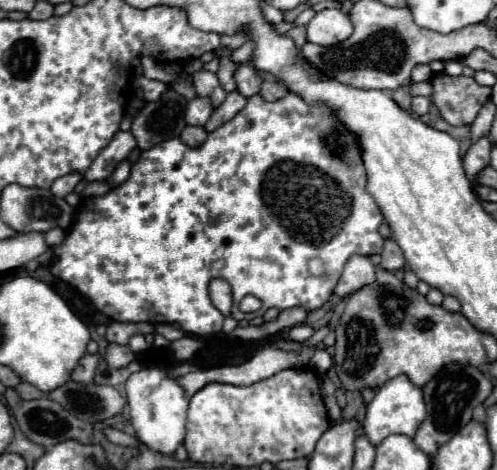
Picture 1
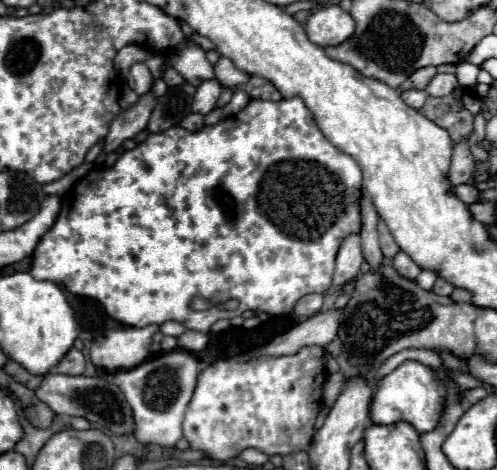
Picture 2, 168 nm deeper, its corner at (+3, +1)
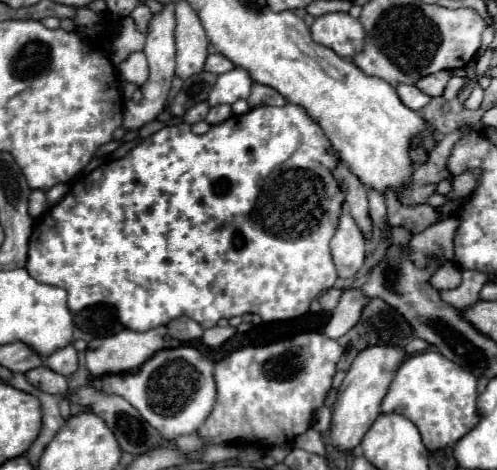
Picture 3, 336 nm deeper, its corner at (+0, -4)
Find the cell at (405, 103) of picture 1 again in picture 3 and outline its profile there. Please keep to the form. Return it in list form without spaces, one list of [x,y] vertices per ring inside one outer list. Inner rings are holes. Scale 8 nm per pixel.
[[[451,71],[433,73],[433,75],[427,75],[427,77],[419,79],[415,85],[417,85],[423,93],[427,93],[427,95],[435,97],[435,95],[441,95],[441,93],[443,93],[443,89],[445,89],[445,85],[447,85],[449,77],[451,77]]]

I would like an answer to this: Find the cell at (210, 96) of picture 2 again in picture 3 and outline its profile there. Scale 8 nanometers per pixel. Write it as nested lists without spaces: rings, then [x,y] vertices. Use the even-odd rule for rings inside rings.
[[[233,69],[231,73],[225,73],[223,77],[217,77],[217,83],[213,85],[207,103],[209,107],[221,105],[221,103],[235,103],[239,99],[247,99],[251,93],[251,77],[243,69]]]

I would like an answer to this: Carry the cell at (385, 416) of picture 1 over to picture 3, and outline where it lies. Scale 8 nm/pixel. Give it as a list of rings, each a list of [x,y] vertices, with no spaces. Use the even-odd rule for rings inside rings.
[[[425,351],[407,357],[401,367],[395,373],[395,379],[389,385],[389,391],[381,403],[381,413],[401,413],[407,419],[411,419],[423,437],[423,443],[429,451],[435,451],[445,445],[453,445],[459,441],[469,429],[477,423],[477,379],[471,377],[465,369],[459,369],[453,361],[447,361],[441,353],[437,351]]]

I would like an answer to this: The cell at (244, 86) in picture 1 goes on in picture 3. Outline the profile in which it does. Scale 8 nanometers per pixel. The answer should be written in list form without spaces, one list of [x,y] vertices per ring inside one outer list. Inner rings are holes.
[[[219,53],[209,55],[209,57],[207,57],[207,61],[205,61],[205,71],[215,73],[215,75],[229,73],[231,69],[235,69],[235,65],[233,65],[227,57],[223,57],[223,55],[219,55]]]

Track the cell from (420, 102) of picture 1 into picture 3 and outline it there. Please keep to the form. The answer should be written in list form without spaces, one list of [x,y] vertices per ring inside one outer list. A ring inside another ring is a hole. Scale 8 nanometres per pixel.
[[[399,85],[397,93],[399,93],[399,99],[413,111],[421,111],[431,101],[431,97],[427,97],[415,85]]]

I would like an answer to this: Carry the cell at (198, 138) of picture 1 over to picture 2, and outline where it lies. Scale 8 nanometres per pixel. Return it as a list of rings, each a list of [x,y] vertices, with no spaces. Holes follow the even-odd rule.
[[[192,112],[192,114],[188,114],[188,116],[180,122],[180,126],[186,128],[186,130],[190,130],[190,132],[196,132],[196,130],[200,130],[200,128],[204,126],[204,116],[200,116],[198,112]]]

